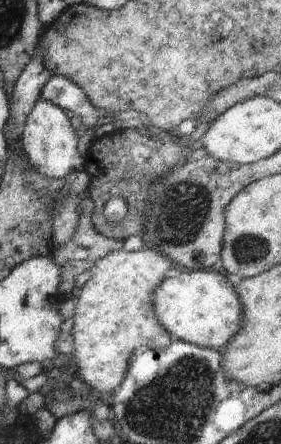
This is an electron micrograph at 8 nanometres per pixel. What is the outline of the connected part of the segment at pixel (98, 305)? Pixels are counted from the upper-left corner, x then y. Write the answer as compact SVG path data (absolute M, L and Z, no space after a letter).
M145 246L138 251L121 249L100 258L91 268L91 277L77 294L73 320L74 350L69 357L71 372L81 377L93 393L115 393L127 374L132 352L137 347L151 350L167 348L176 338L157 320L154 313L154 292L167 276L175 273L178 267L171 259L153 246Z

